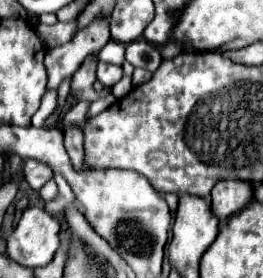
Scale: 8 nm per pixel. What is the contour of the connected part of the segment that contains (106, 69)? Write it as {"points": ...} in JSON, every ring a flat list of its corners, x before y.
{"points":[[98,63,98,81,104,87,114,87,122,79,122,67,110,63]]}

